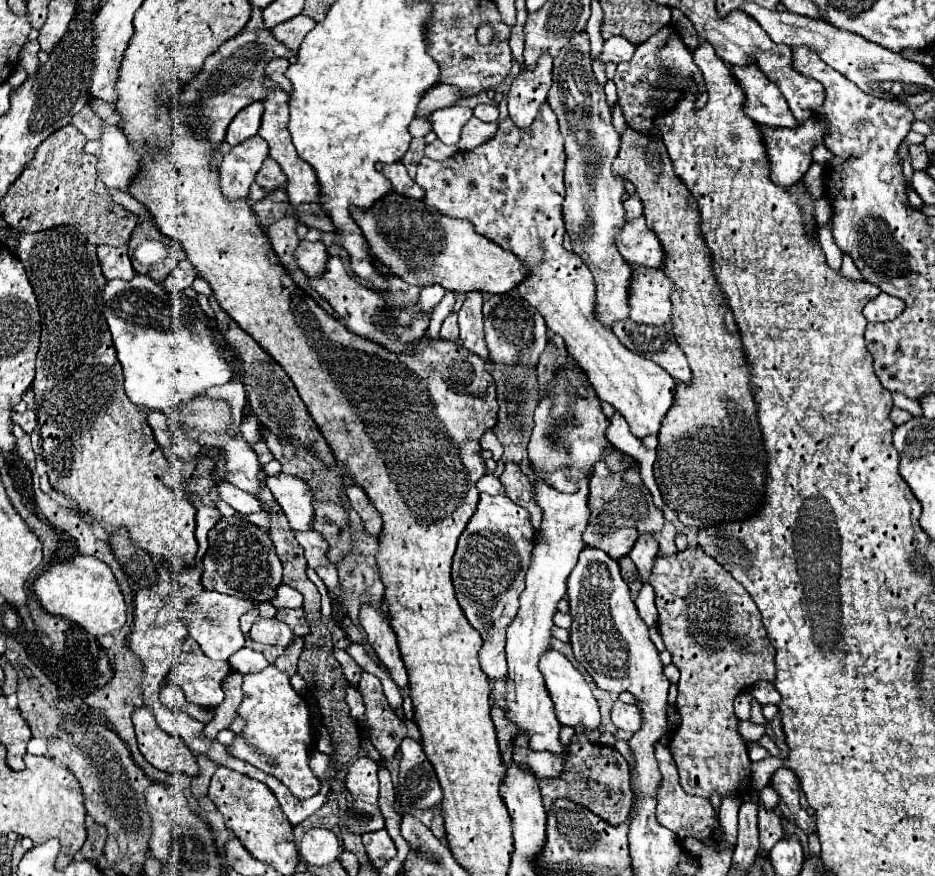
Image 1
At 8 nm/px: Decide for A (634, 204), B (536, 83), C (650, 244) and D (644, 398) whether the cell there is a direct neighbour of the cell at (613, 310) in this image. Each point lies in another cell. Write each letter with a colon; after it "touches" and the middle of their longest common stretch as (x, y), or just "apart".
A: touches (624, 211)
B: touches (552, 79)
C: touches (618, 249)
D: touches (594, 288)

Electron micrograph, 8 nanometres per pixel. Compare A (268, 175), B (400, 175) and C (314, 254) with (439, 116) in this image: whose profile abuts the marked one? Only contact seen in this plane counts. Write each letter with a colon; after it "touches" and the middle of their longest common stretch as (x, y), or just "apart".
A: apart
B: apart
C: apart

